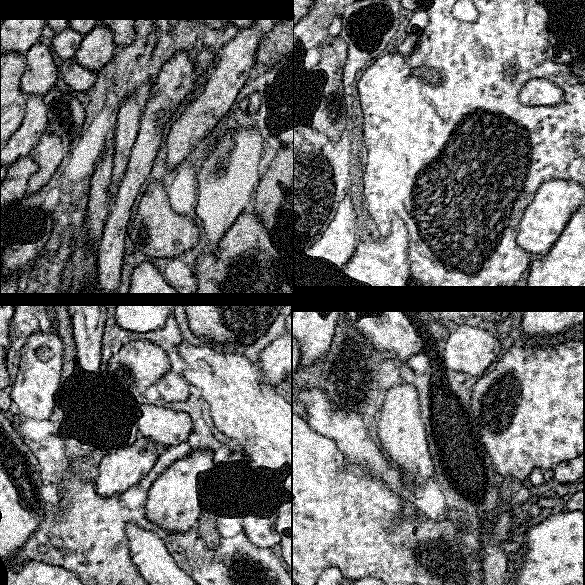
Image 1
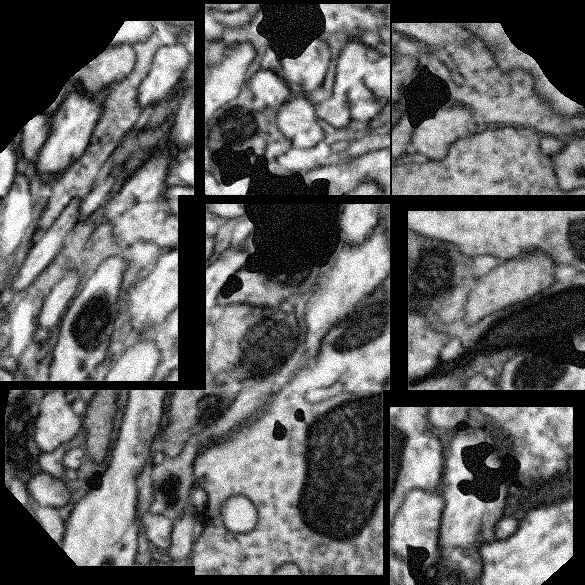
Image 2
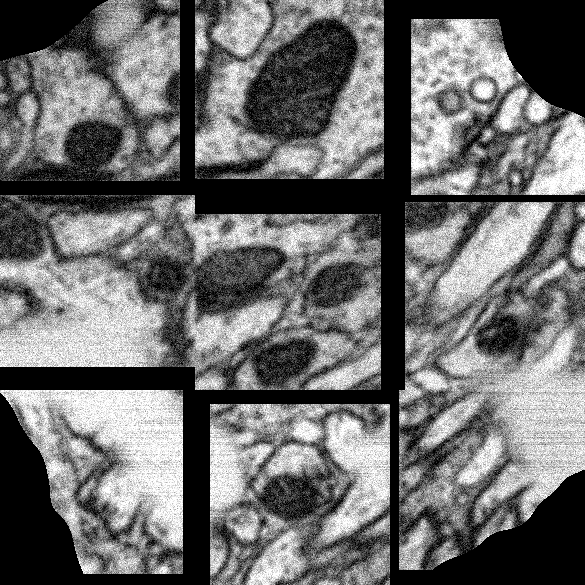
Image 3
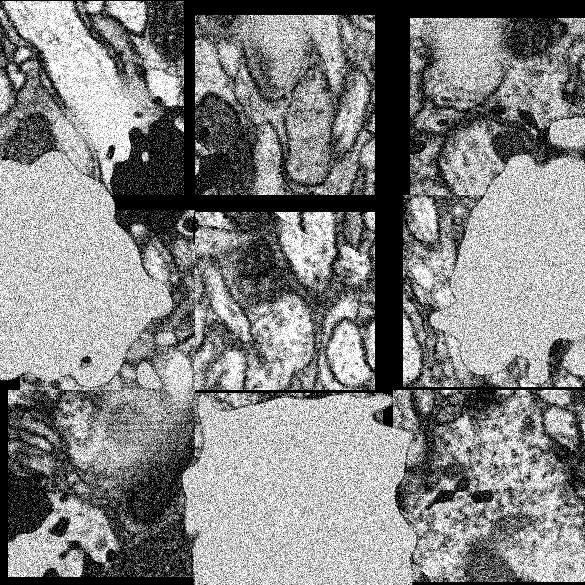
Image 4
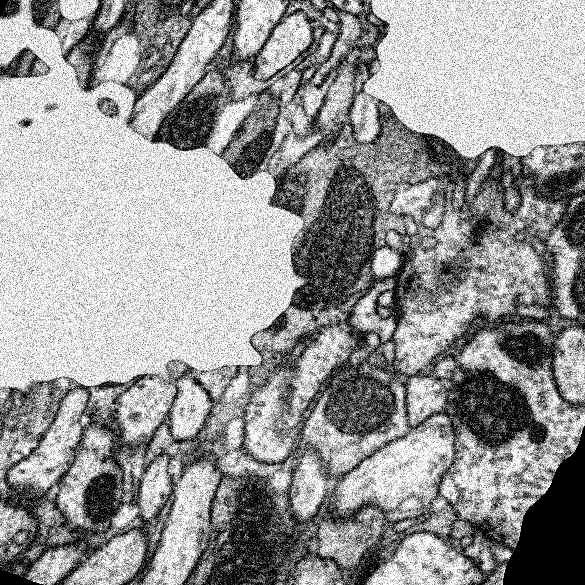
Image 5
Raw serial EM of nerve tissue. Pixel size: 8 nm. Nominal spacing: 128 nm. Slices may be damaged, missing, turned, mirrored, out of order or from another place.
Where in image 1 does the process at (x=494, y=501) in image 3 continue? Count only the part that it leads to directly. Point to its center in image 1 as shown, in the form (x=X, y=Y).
(x=47, y=154)

